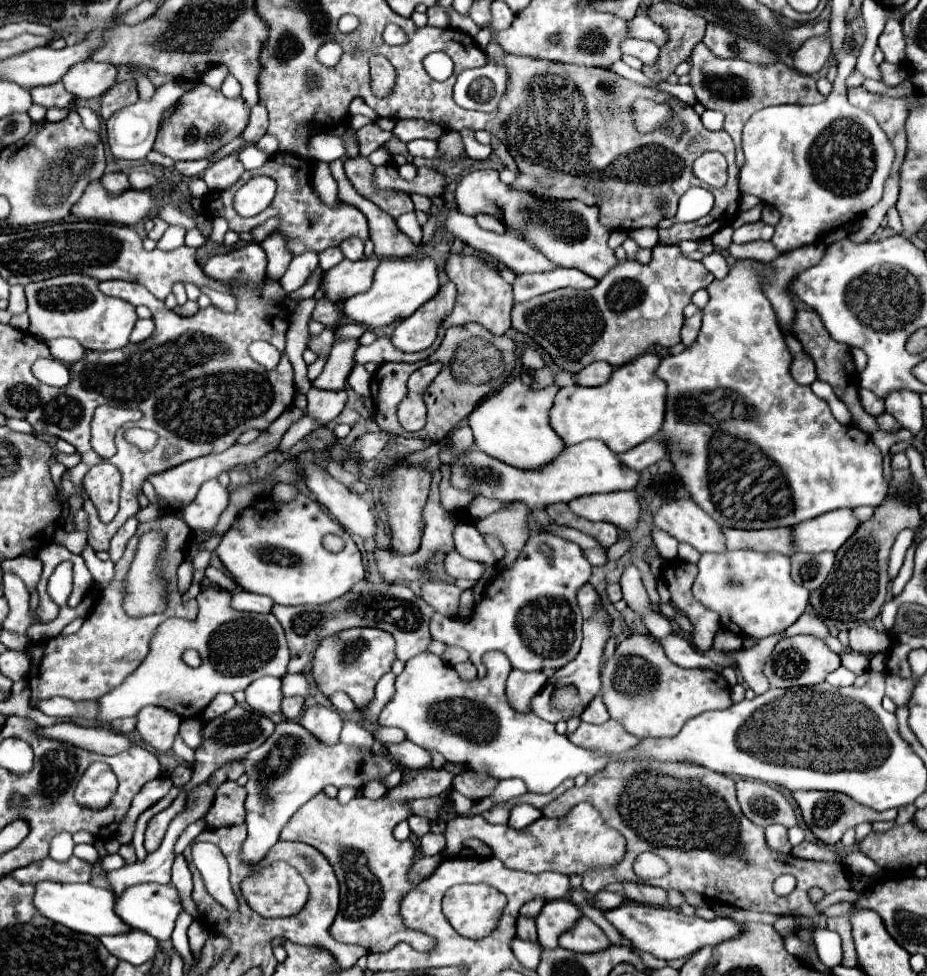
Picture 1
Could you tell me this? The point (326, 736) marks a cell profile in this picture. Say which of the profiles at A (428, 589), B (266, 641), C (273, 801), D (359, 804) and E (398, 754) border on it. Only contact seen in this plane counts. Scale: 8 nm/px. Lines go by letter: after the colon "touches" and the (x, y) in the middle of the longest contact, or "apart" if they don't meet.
A: apart
B: apart
C: touches (315, 737)
D: apart
E: apart

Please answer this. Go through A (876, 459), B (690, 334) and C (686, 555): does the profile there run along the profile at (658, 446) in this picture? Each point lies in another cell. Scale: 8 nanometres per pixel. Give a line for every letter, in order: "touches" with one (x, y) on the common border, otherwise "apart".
A: touches (666, 445)
B: apart
C: apart

